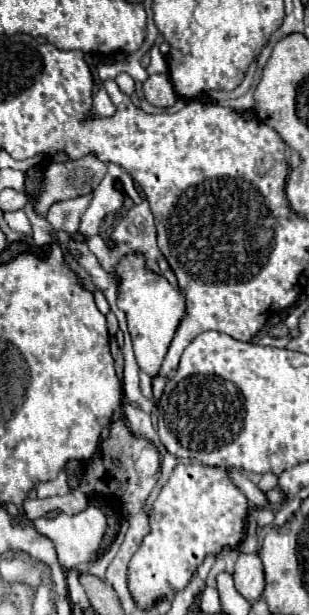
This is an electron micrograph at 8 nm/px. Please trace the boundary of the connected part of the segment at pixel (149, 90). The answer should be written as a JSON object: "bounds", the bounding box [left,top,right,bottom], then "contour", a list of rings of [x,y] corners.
{"bounds":[143,74,177,106],"contour":[[[151,74],[143,84],[143,94],[153,106],[173,106],[177,96],[167,74]]]}

